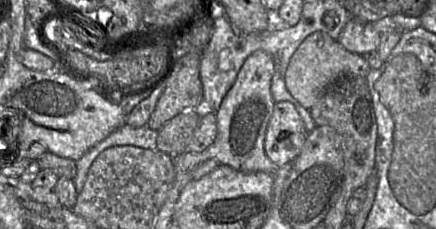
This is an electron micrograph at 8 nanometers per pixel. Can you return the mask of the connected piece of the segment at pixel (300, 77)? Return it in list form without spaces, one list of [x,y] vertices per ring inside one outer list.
[[[319,31],[306,37],[292,55],[285,72],[285,85],[292,97],[310,110],[336,80],[346,76],[366,77],[370,71],[363,55],[347,51],[328,34]]]

